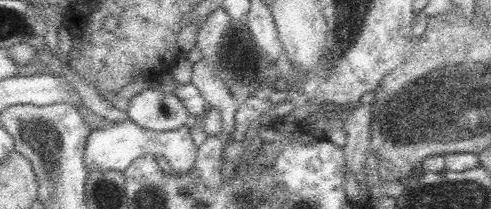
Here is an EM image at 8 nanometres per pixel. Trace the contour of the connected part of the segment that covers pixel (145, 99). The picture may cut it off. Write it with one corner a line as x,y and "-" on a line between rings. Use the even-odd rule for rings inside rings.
155,88
144,89
133,96
127,115
140,127
156,132
176,130
192,122
192,115
174,92

